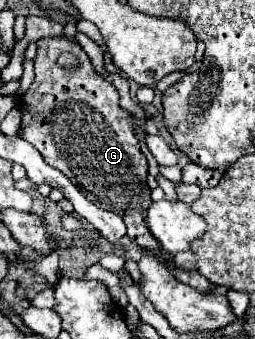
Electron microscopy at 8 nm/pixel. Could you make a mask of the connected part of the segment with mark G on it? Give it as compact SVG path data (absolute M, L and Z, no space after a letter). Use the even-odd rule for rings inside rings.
M60 35L38 43L38 57L34 59L36 79L28 93L18 99L18 107L22 109L20 137L36 147L50 167L62 171L90 203L120 215L134 243L150 247L150 251L160 251L158 241L150 235L144 221L152 199L146 185L148 161L132 131L134 117L120 107L118 91L96 73L78 41ZM64 51L76 53L80 59L80 67L74 73L56 63Z

